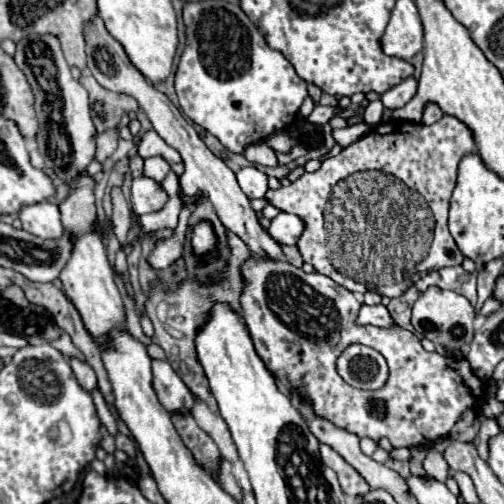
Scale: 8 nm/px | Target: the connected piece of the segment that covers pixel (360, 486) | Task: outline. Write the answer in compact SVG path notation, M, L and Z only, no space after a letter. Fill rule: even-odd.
M321 445L321 461L337 473L345 495L357 497L357 495L363 495L363 493L371 491L367 481L337 451L333 451L329 445Z

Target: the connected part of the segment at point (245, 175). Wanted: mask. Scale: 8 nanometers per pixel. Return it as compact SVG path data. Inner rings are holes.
M245 167L237 173L237 181L241 191L249 197L249 199L257 199L257 197L265 197L269 185L267 185L267 175L261 173L257 167Z

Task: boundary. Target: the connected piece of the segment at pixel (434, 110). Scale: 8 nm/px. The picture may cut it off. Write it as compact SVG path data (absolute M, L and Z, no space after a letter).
M429 103L427 107L425 107L425 113L423 113L423 123L425 125L433 125L435 121L439 121L441 119L441 109L437 107L437 105L433 105L433 103Z

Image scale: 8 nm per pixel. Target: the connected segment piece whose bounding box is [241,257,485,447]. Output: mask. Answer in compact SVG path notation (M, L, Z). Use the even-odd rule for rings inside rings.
M253 257L251 261L247 261L243 265L243 277L245 277L245 291L241 295L241 307L243 307L243 319L247 323L247 329L251 333L251 339L253 339L253 345L255 345L255 351L259 353L261 361L267 365L269 373L279 381L279 385L291 395L291 397L297 397L301 403L307 403L311 405L311 409L315 409L315 413L319 413L319 417L323 417L325 421L331 421L333 425L339 425L341 429L347 429L349 433L355 433L357 437L369 437L373 439L375 443L379 443L379 439L387 437L391 441L393 447L431 447L435 441L439 439L445 439L451 435L451 429L453 425L463 417L463 413L471 407L477 407L481 399L485 399L485 383L475 377L475 373L471 373L471 365L467 365L467 359L461 357L461 355L441 355L437 351L425 351L421 341L411 333L411 331L405 331L405 329L379 329L379 327L373 327L373 325L357 325L357 315L359 315L359 309L361 309L361 301L351 293L347 291L345 287L337 285L335 281L331 281L329 277L325 275L319 275L319 273L311 273L307 275L303 269L297 269L293 267L291 263L287 261L271 261L271 259L259 259L259 257ZM355 343L365 343L367 347L371 349L377 349L385 359L387 359L387 365L389 365L389 377L383 385L383 389L379 391L363 391L363 389L355 389L351 385L347 385L343 381L343 377L339 377L337 369L335 369L335 361L339 359L339 353L343 353L343 349L347 349L347 345L355 345Z

